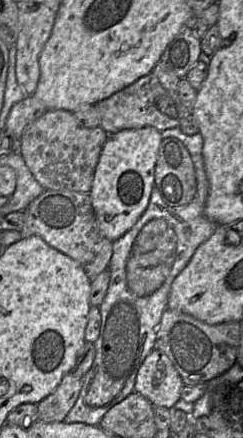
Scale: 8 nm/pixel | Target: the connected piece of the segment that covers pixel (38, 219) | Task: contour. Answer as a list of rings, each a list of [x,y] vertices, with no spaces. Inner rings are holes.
[[[44,190],[24,210],[22,238],[41,237],[48,245],[77,261],[90,281],[109,267],[113,242],[100,231],[89,193]]]

